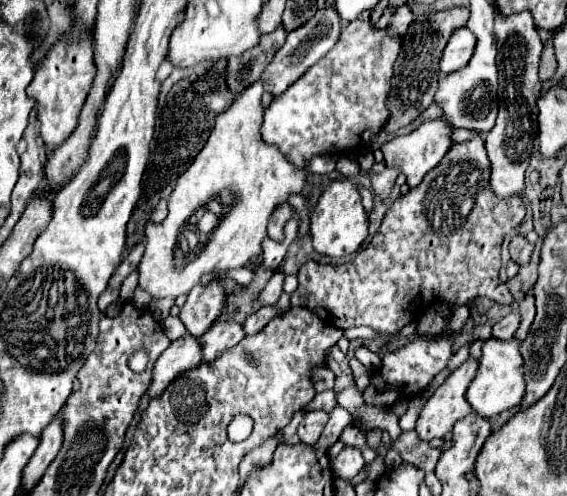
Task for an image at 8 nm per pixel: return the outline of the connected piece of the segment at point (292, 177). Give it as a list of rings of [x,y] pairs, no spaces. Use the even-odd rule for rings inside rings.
[[[255,82],[235,98],[229,110],[217,116],[205,148],[177,180],[169,198],[169,216],[161,224],[147,224],[145,254],[139,264],[139,286],[153,298],[177,298],[181,294],[189,294],[203,274],[241,268],[243,264],[257,260],[261,254],[261,240],[267,234],[269,216],[277,204],[289,198],[291,192],[305,188],[307,172],[299,170],[277,146],[269,146],[259,140],[259,122],[263,116],[263,108],[259,104],[261,94],[261,82]],[[223,190],[229,190],[235,196],[235,202],[227,206],[225,216],[221,216],[219,226],[213,230],[201,252],[197,252],[191,262],[175,266],[175,250],[183,232],[191,228],[191,218],[205,208],[203,204],[219,198]]]

